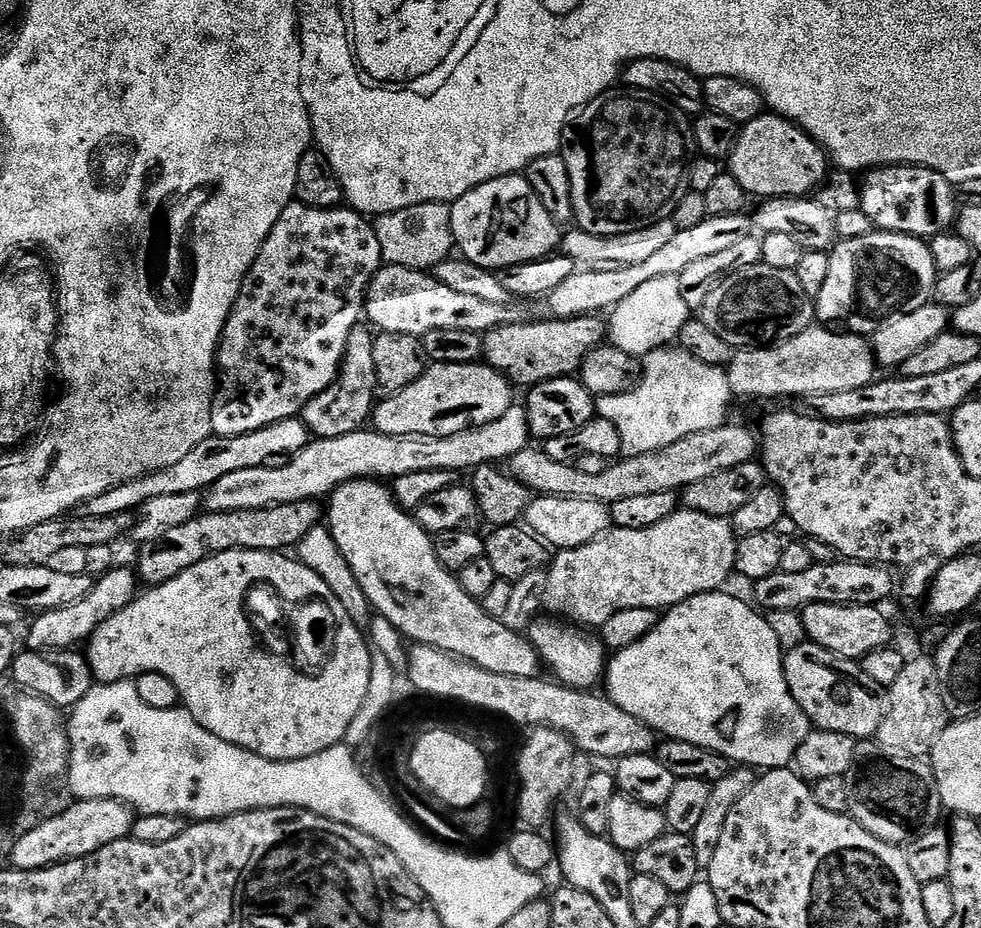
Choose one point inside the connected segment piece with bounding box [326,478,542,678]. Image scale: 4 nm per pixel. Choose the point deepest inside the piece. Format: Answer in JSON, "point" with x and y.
{"point":[391,555]}

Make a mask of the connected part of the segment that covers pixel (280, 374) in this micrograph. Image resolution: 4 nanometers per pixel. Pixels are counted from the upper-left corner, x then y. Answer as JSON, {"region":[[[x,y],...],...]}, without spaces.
{"region":[[[293,202],[288,209],[280,215],[274,230],[266,238],[261,246],[260,253],[252,263],[252,269],[244,278],[244,284],[240,287],[240,294],[236,298],[236,304],[232,307],[232,313],[228,321],[224,323],[224,333],[220,336],[218,349],[218,391],[215,400],[212,401],[212,430],[218,436],[237,436],[238,434],[250,434],[254,430],[262,430],[262,426],[270,426],[274,422],[282,422],[291,416],[299,416],[301,410],[322,390],[326,390],[336,380],[340,373],[340,366],[344,362],[344,351],[348,349],[350,334],[361,323],[366,312],[368,299],[368,287],[372,285],[372,279],[380,271],[385,263],[385,245],[380,244],[380,236],[371,228],[369,217],[353,210],[348,206],[338,208],[312,208],[308,204]]]}

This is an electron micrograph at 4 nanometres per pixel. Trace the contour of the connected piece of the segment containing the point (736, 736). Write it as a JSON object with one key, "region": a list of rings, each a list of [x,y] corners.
{"region":[[[721,590],[707,592],[699,598],[687,600],[676,605],[675,608],[667,609],[666,614],[661,615],[660,623],[654,626],[654,630],[650,634],[646,634],[644,640],[634,642],[634,646],[630,646],[611,657],[610,670],[605,671],[602,677],[603,687],[608,687],[606,689],[607,695],[614,703],[620,705],[622,710],[634,714],[634,718],[641,720],[647,728],[652,729],[661,737],[690,742],[694,746],[702,746],[706,750],[722,754],[726,759],[739,762],[753,770],[789,767],[790,762],[796,759],[798,746],[802,746],[806,721],[803,712],[796,707],[796,700],[793,696],[788,695],[788,683],[786,682],[786,674],[782,670],[782,649],[778,638],[774,638],[765,617],[763,615],[756,616],[757,609],[752,608],[748,608],[748,604],[744,600],[732,600],[728,590]]]}

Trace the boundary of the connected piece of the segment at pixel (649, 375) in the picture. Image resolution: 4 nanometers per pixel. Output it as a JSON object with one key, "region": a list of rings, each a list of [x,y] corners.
{"region":[[[679,346],[659,348],[642,358],[642,371],[636,387],[629,392],[601,396],[596,400],[596,410],[601,420],[614,422],[618,426],[618,434],[622,438],[624,456],[650,454],[650,450],[662,450],[670,446],[670,442],[678,442],[678,438],[686,438],[686,434],[698,434],[702,430],[714,430],[722,426],[728,419],[728,407],[734,403],[730,390],[727,371],[721,365],[698,362],[689,352]]]}

